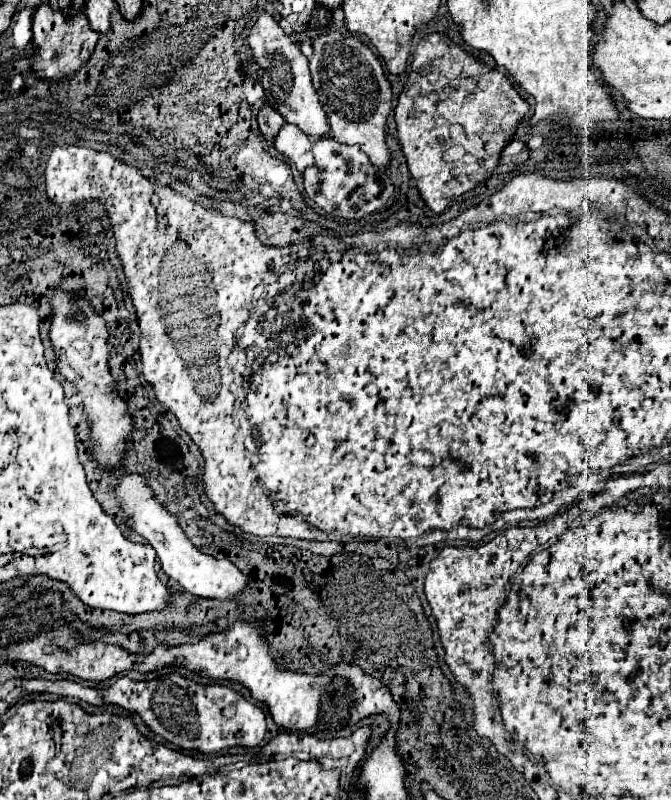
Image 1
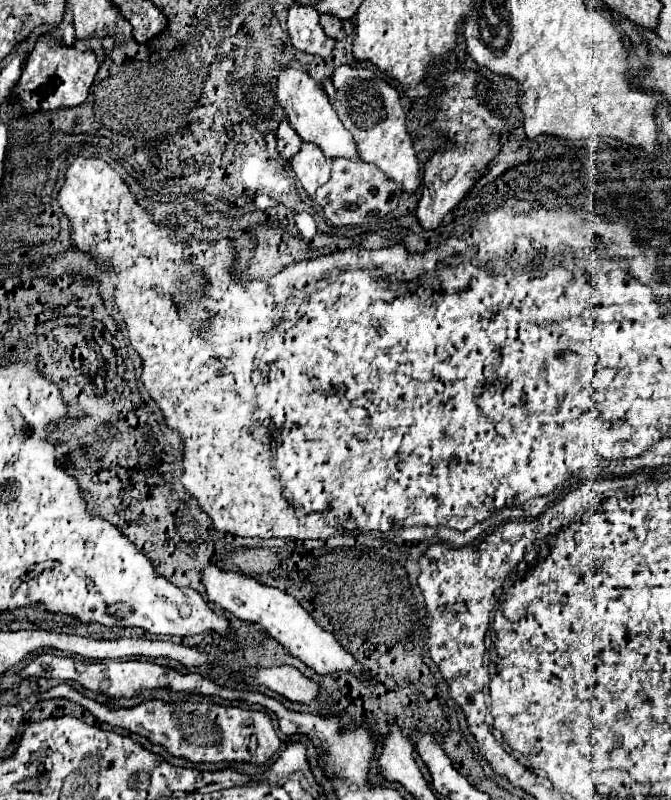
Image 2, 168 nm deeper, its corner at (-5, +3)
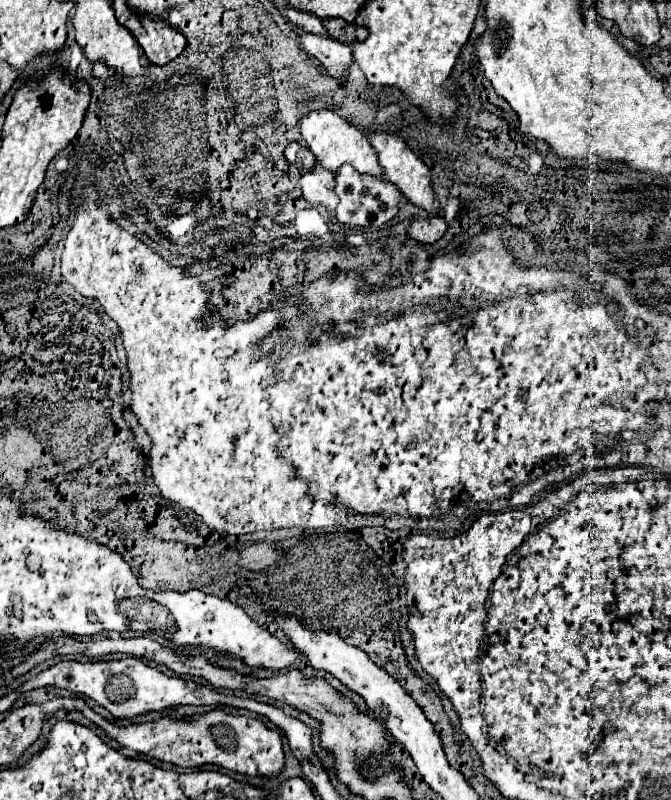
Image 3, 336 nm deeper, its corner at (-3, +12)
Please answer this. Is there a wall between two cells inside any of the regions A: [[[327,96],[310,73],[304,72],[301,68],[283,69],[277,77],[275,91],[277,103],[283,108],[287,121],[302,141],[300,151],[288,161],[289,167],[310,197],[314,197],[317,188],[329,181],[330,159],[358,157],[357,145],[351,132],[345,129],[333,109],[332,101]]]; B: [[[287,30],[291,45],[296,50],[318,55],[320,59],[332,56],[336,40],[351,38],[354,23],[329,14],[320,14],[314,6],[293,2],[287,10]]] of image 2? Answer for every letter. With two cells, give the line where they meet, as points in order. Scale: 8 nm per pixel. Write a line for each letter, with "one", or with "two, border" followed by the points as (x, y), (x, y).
A: two, border (302, 141), (313, 142), (329, 159)
B: two, border (320, 15), (320, 27), (335, 40)

